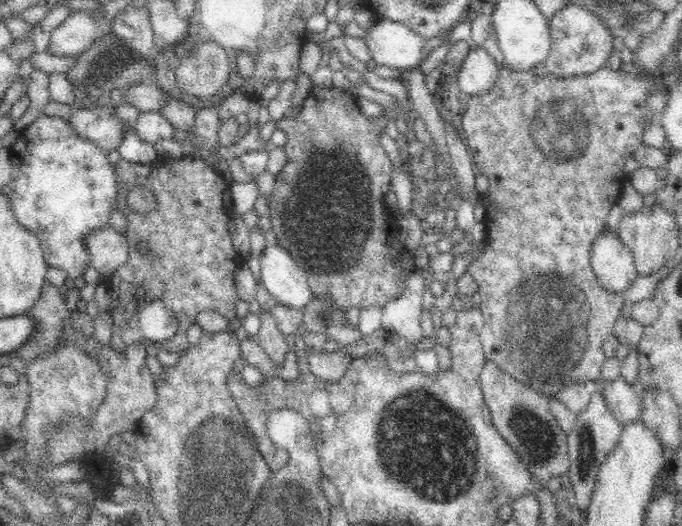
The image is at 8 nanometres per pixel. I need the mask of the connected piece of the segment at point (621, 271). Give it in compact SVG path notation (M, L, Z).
M608 228L592 244L590 267L600 287L612 295L622 295L637 278L632 252L620 241L617 232Z

